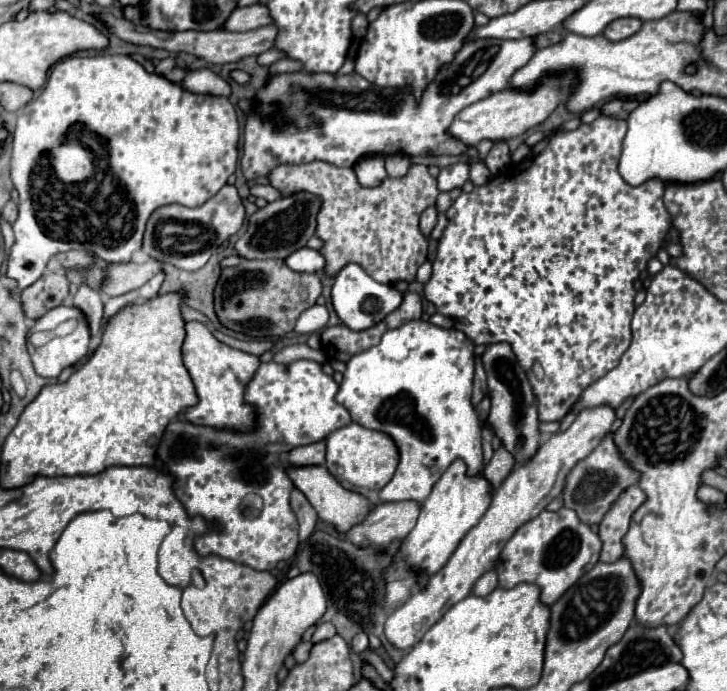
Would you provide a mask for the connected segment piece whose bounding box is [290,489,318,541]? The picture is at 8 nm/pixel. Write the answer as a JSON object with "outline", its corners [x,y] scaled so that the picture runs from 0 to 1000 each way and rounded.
{"outline":[[[410,708],[402,711],[399,731],[402,731],[402,740],[404,740],[404,745],[410,751],[410,760],[413,760],[413,783],[418,783],[418,780],[424,780],[429,774],[432,760],[437,754],[437,745],[429,737],[429,731],[424,728],[424,722]]]}

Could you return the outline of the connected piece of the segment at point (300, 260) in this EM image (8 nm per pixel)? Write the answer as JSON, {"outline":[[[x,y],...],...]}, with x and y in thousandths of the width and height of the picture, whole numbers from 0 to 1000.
{"outline":[[[418,357],[418,360],[404,363],[393,375],[393,384],[404,392],[413,392],[413,395],[435,395],[435,392],[443,392],[448,386],[448,375],[440,363]]]}

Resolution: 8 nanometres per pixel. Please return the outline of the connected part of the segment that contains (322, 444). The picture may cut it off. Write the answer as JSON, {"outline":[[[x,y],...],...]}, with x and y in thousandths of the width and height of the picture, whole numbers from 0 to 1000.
{"outline":[[[437,638],[437,641],[426,641],[426,644],[402,650],[396,658],[396,667],[399,667],[399,673],[407,673],[407,676],[443,673],[446,658],[448,658],[448,638]]]}

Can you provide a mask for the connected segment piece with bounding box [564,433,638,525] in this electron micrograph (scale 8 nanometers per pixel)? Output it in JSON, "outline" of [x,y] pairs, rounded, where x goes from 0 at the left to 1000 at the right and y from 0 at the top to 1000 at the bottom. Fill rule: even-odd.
{"outline":[[[834,627],[834,632],[825,638],[825,644],[801,667],[790,673],[784,687],[779,690],[776,702],[776,731],[792,740],[792,745],[806,760],[817,760],[828,754],[828,745],[839,737],[839,728],[861,711],[861,705],[878,702],[878,682],[850,658],[850,647],[845,647],[845,627]]]}

